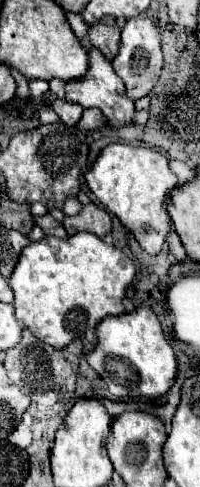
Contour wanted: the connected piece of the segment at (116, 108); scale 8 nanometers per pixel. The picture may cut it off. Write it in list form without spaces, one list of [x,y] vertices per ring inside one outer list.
[[[95,48],[89,52],[89,72],[87,72],[85,80],[73,80],[73,82],[65,84],[65,92],[67,92],[67,96],[65,96],[67,102],[81,104],[83,108],[99,108],[107,126],[111,126],[111,128],[121,128],[121,126],[133,124],[133,116],[137,112],[135,100],[127,96],[125,84],[113,70],[111,62],[105,56],[101,56],[101,52],[97,52]]]

